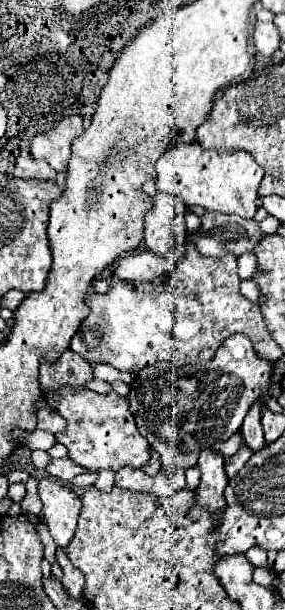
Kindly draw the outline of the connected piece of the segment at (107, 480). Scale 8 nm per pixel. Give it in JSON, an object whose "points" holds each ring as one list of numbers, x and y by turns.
{"points":[[106,469,106,471,100,471,100,475,98,475,98,481,96,481,96,487,98,489,112,489,112,485,114,485,114,471,112,469]]}

